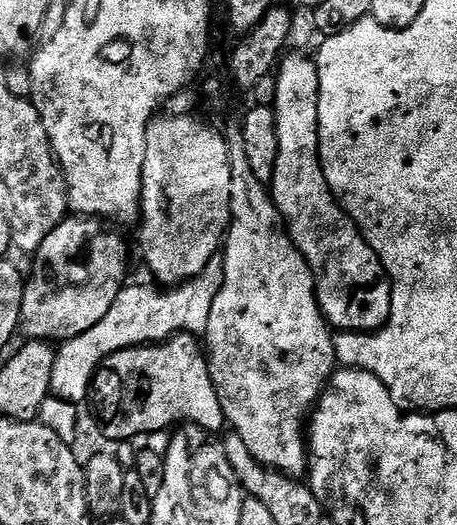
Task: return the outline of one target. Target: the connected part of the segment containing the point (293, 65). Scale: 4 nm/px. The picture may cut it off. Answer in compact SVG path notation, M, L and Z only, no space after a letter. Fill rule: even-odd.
M286 55L284 59L280 61L279 67L276 69L275 77L277 76L277 89L274 90L273 101L271 101L271 107L275 114L275 126L277 127L277 133L279 134L279 154L277 155L275 166L273 167L271 195L274 202L277 203L277 208L281 212L282 221L287 225L287 231L293 240L293 245L299 250L299 254L303 254L303 258L311 270L311 274L313 275L313 286L317 291L317 305L320 306L326 321L337 330L373 334L376 333L378 328L383 328L387 321L389 321L393 287L389 284L389 278L385 275L385 268L381 265L381 260L375 254L375 250L371 250L371 246L364 240L361 236L361 232L357 229L356 222L350 220L345 209L338 204L333 196L333 192L329 188L327 178L323 174L323 166L321 165L321 143L319 142L319 134L317 133L319 130L319 74L317 73L316 63L314 63L310 57L308 60L305 56L288 56L289 55Z

